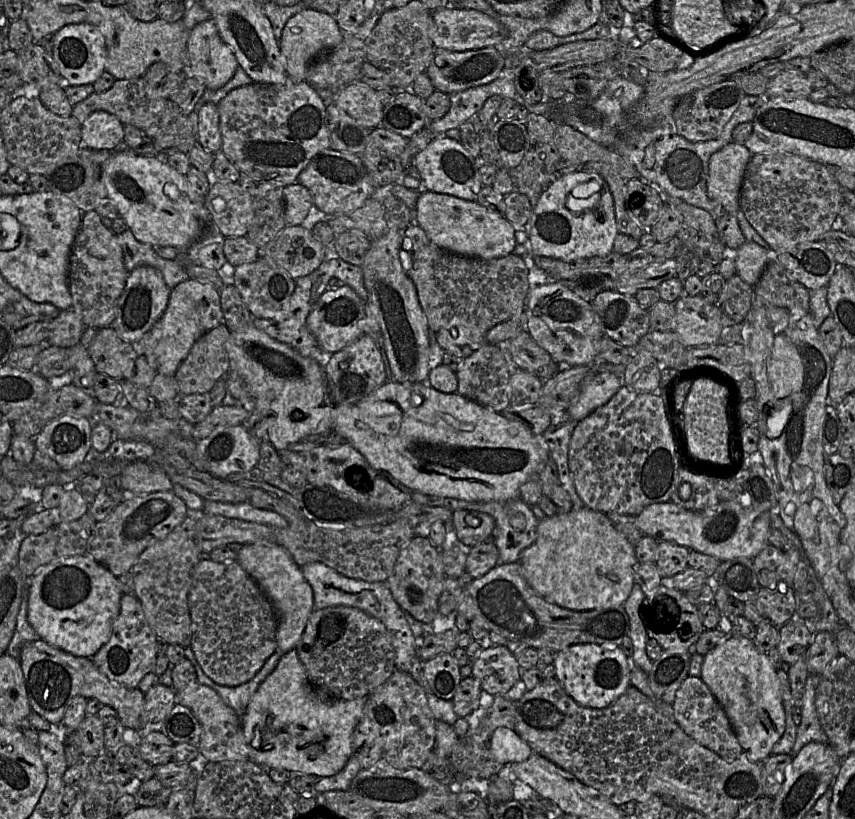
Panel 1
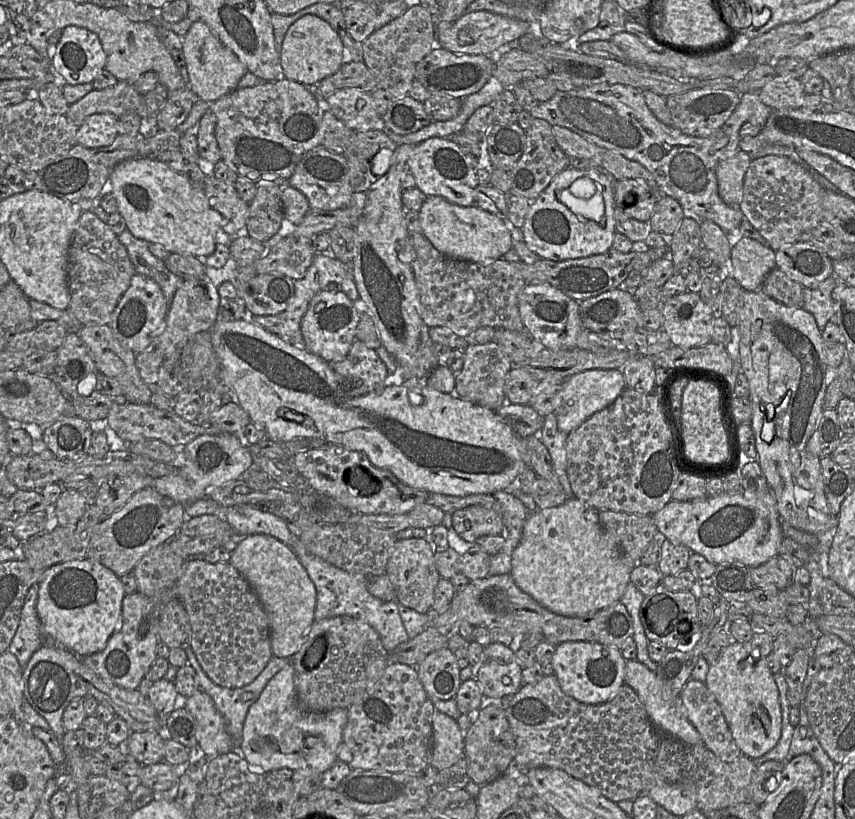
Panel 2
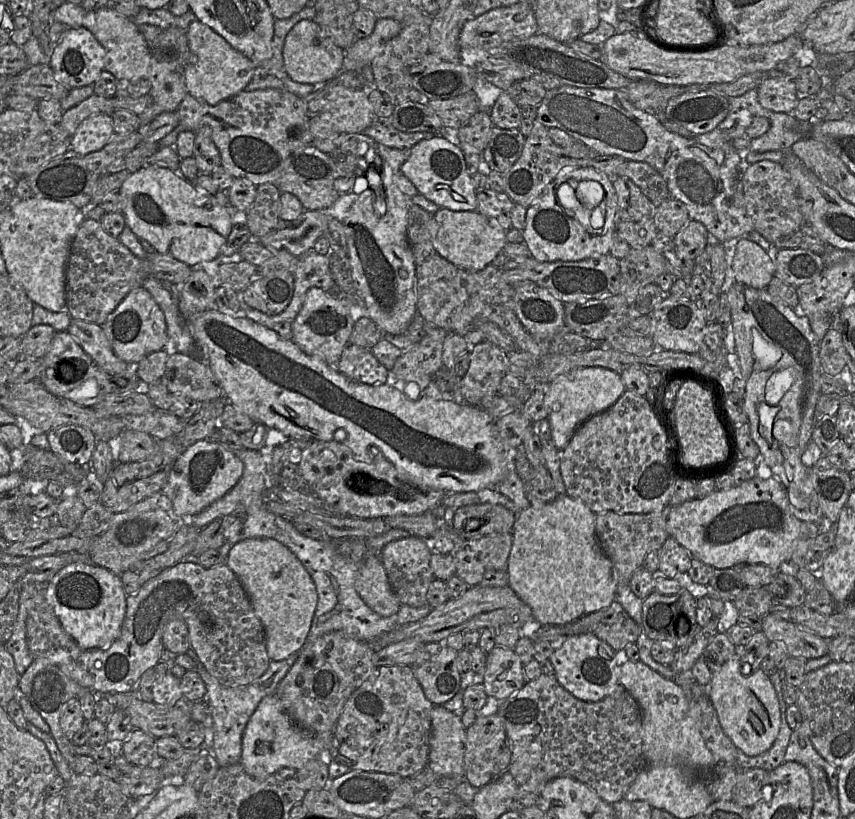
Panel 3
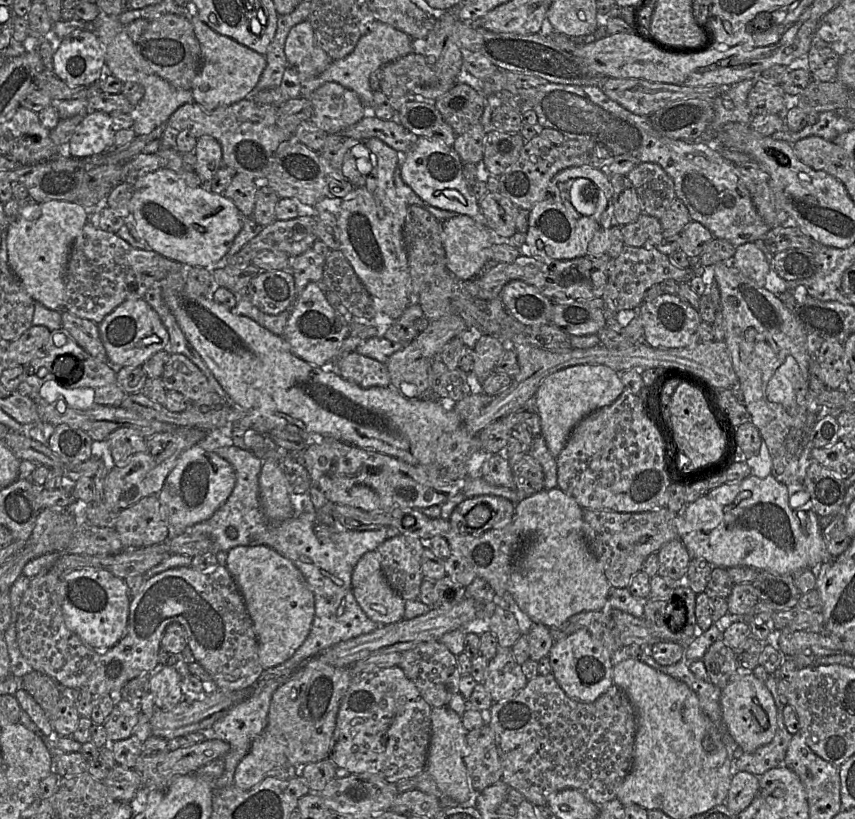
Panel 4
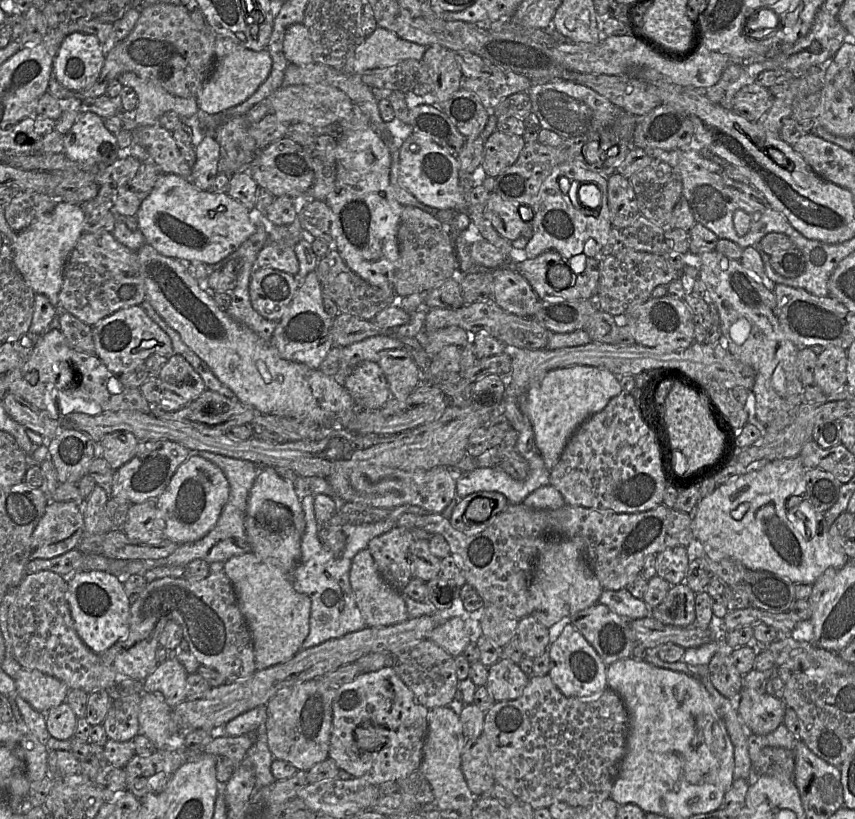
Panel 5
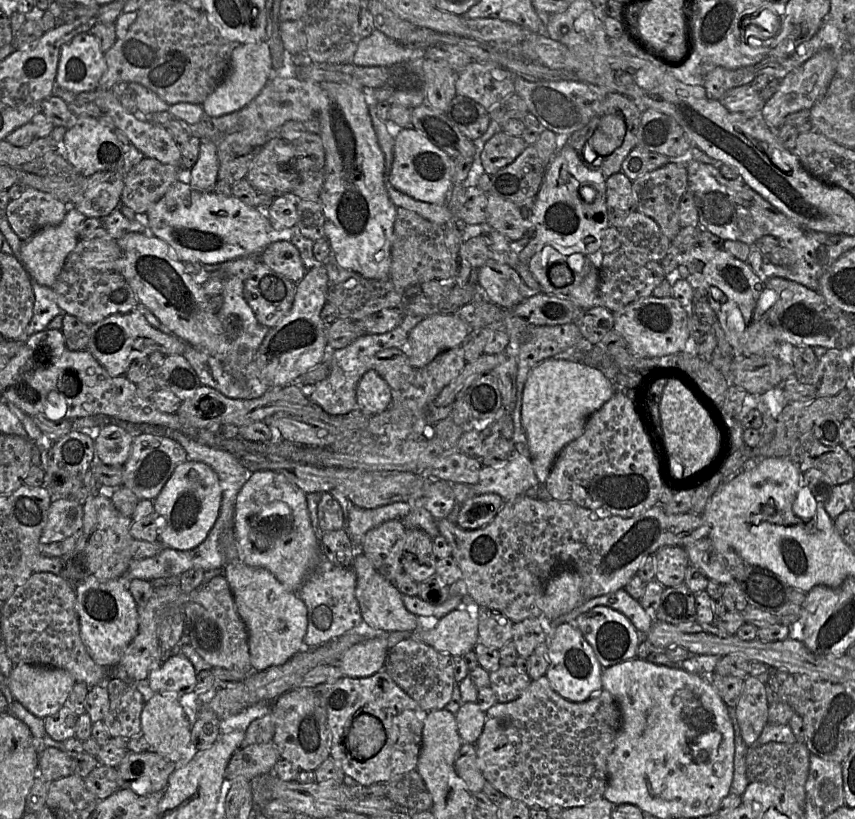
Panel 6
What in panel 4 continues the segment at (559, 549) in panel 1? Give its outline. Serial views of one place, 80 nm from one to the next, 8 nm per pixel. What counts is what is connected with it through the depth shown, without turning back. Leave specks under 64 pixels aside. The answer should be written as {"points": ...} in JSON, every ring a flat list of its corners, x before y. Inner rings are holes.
{"points":[[560,488,543,489,517,502,513,524,523,536,508,582,518,607,525,612,533,623,548,628,560,627,570,617,585,611,607,609,608,595,612,588,603,568,590,550,583,534,583,508,573,497]]}

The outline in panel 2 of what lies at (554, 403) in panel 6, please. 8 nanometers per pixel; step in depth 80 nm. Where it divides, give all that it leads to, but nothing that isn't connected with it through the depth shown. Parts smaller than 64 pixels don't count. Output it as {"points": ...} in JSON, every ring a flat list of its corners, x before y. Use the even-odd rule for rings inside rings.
{"points":[[589,369,568,377,563,381,559,403,554,411,558,428,570,434,591,415,612,404,625,388,625,379,618,369]]}

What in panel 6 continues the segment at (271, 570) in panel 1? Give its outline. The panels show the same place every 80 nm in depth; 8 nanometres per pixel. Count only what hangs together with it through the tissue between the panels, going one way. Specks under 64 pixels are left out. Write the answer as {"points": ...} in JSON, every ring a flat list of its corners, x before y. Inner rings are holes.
{"points":[[233,559,223,567,236,610,248,632,251,671,286,663,303,650,307,632,307,607,297,592,288,590,268,570]]}

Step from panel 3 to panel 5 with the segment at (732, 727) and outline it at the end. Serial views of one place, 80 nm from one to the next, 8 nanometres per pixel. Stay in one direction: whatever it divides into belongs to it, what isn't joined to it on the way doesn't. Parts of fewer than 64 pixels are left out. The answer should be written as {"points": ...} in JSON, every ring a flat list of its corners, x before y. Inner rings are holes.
{"points":[[742,687,738,700,738,714,749,734,767,735,784,722,786,705,766,692]]}

